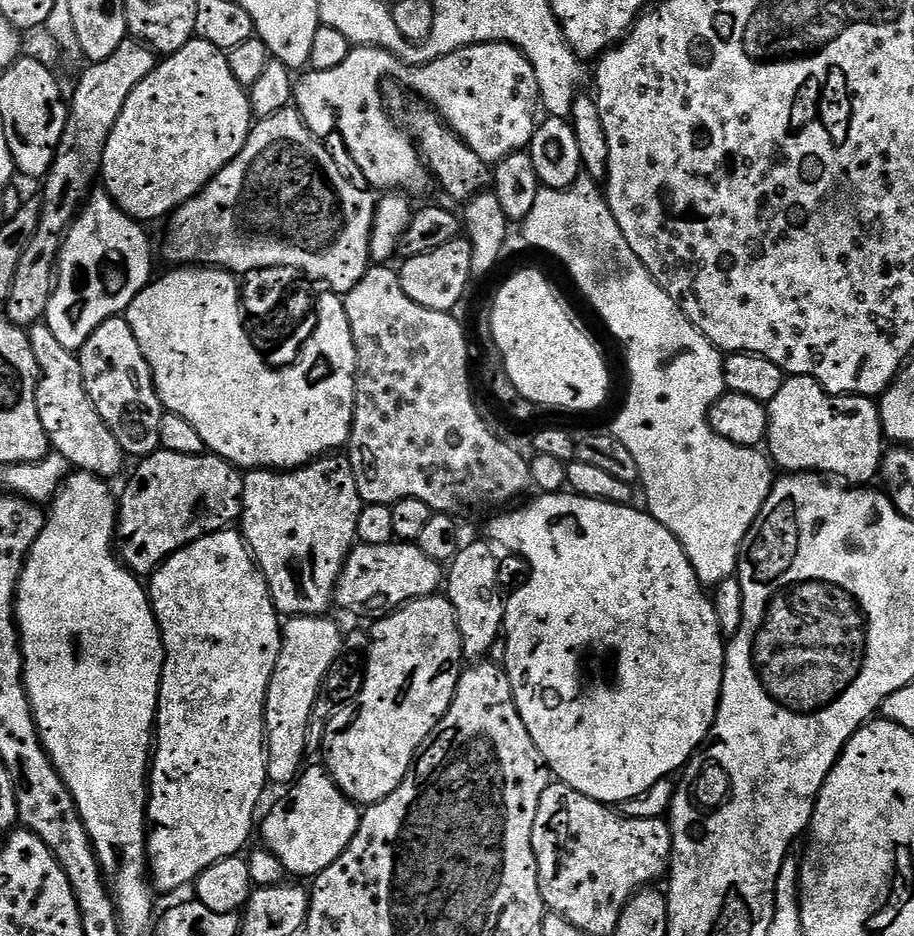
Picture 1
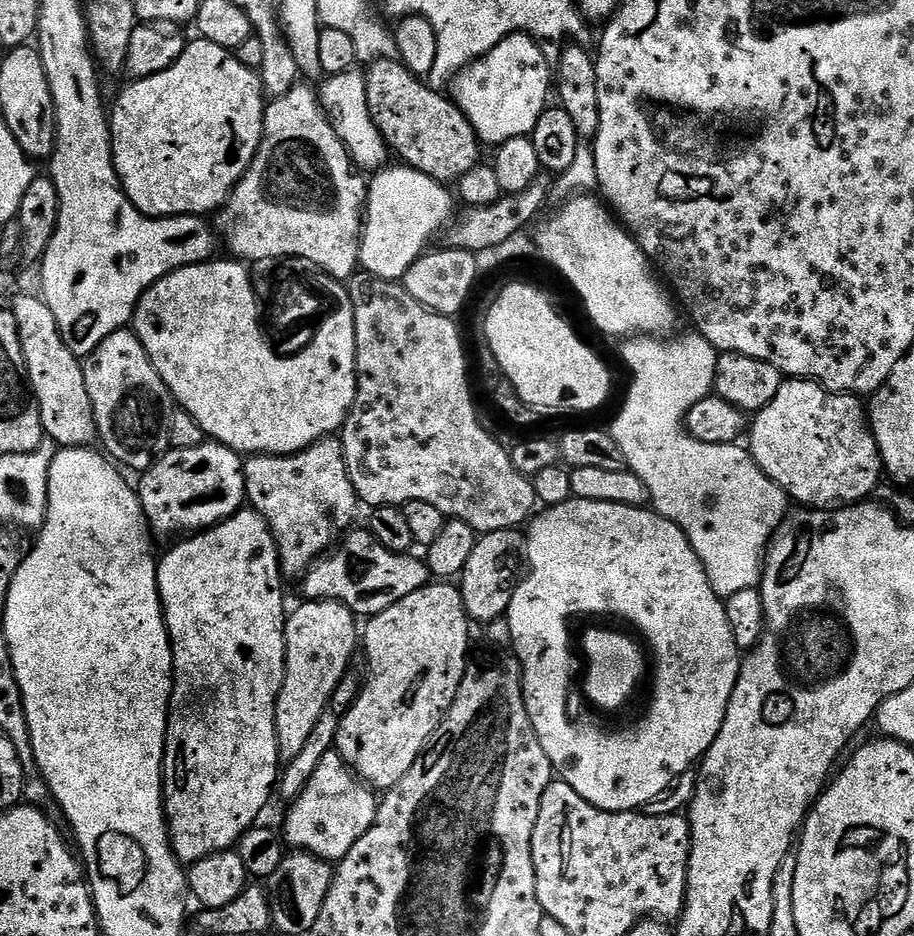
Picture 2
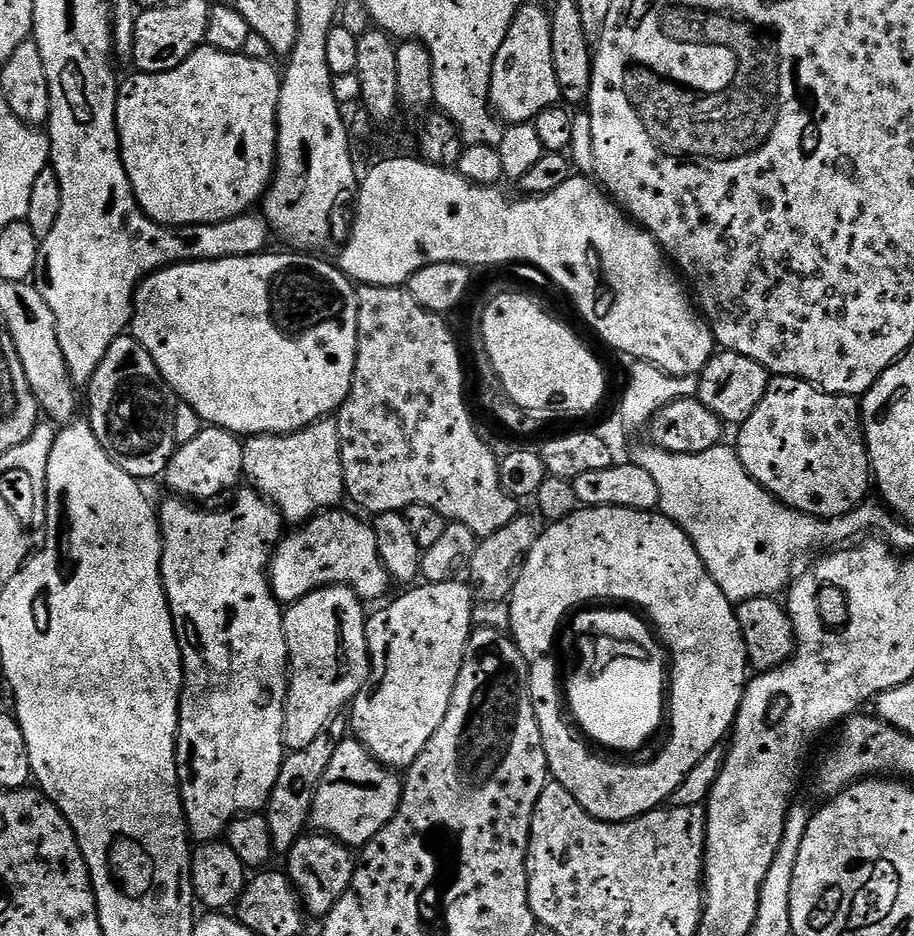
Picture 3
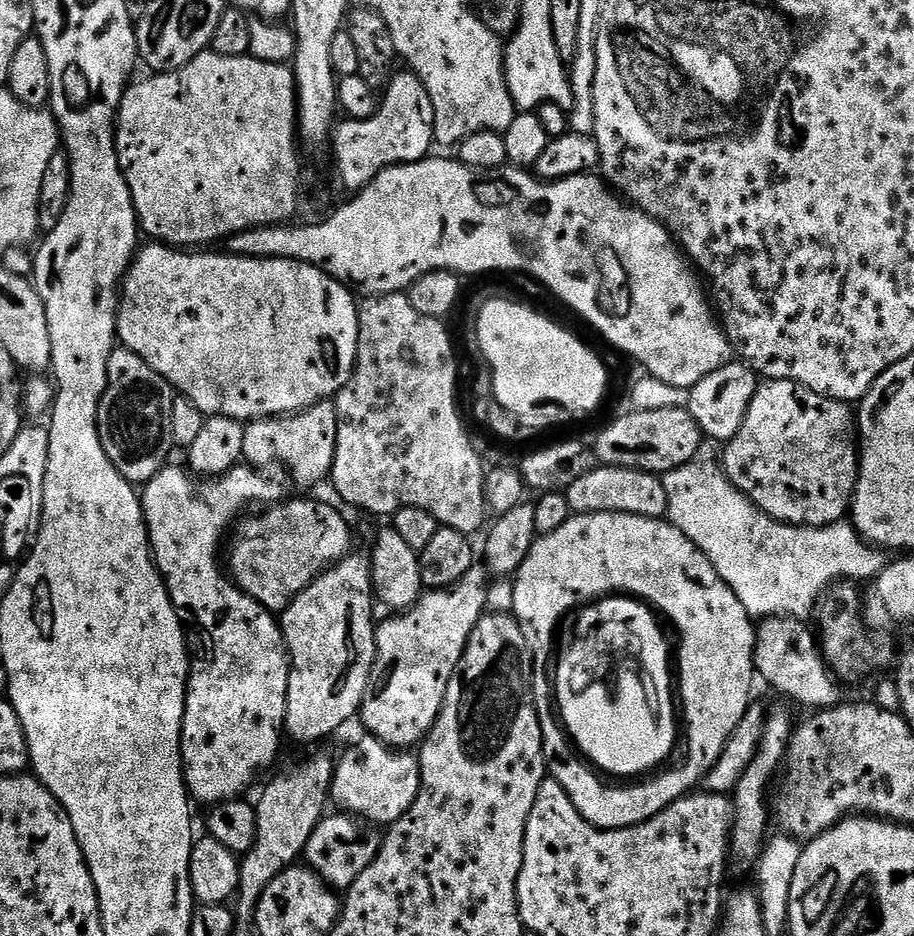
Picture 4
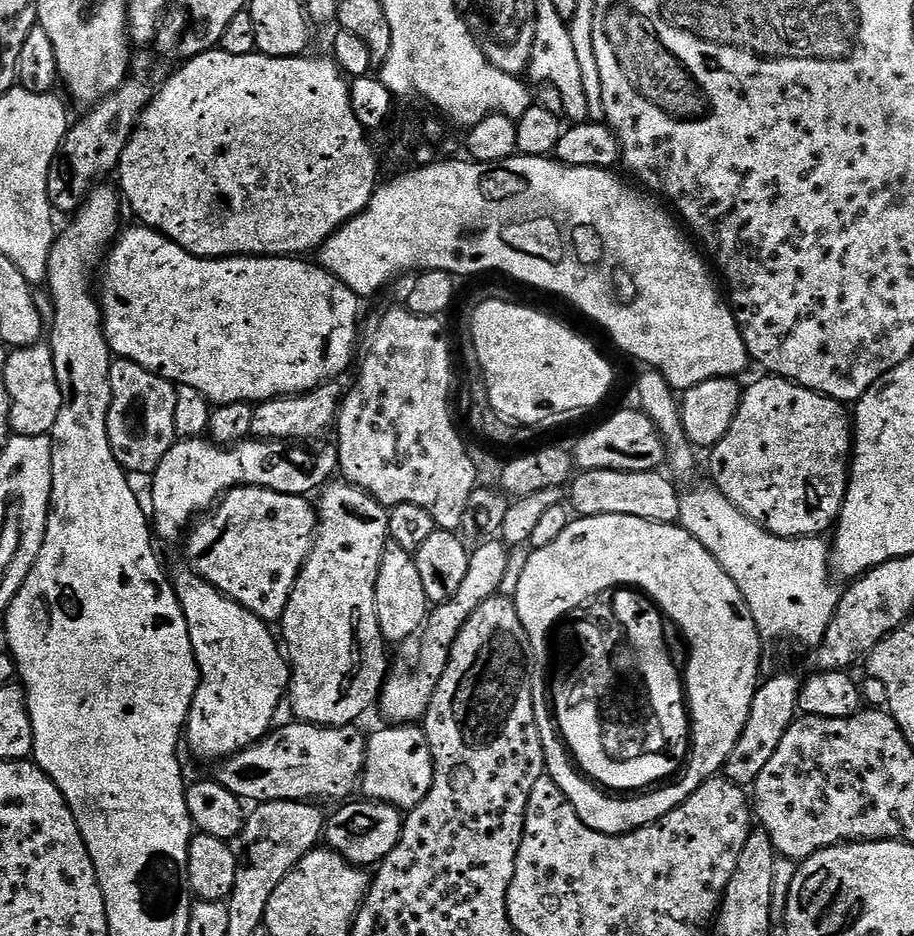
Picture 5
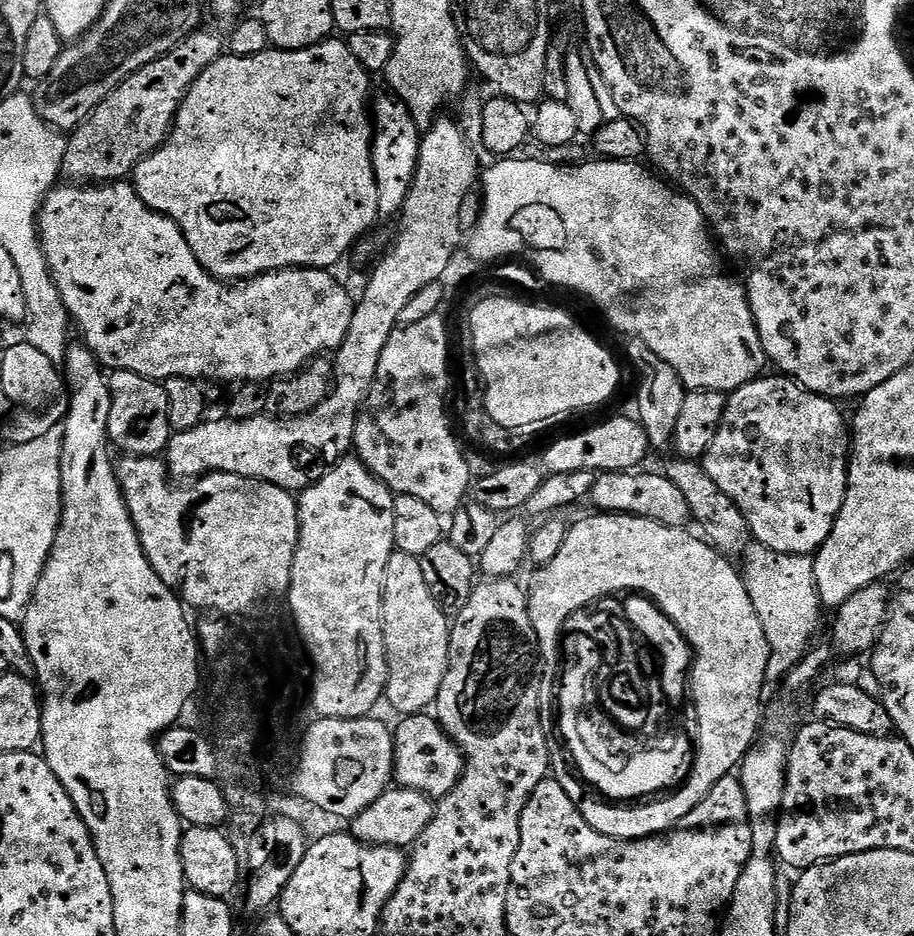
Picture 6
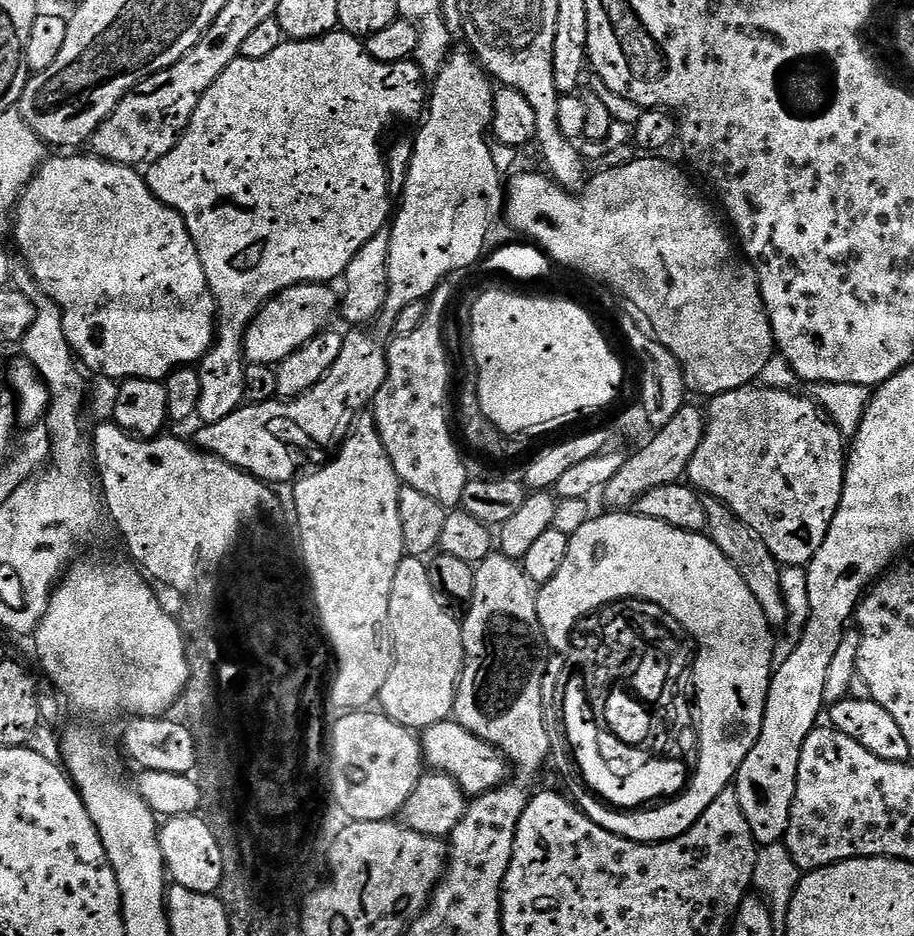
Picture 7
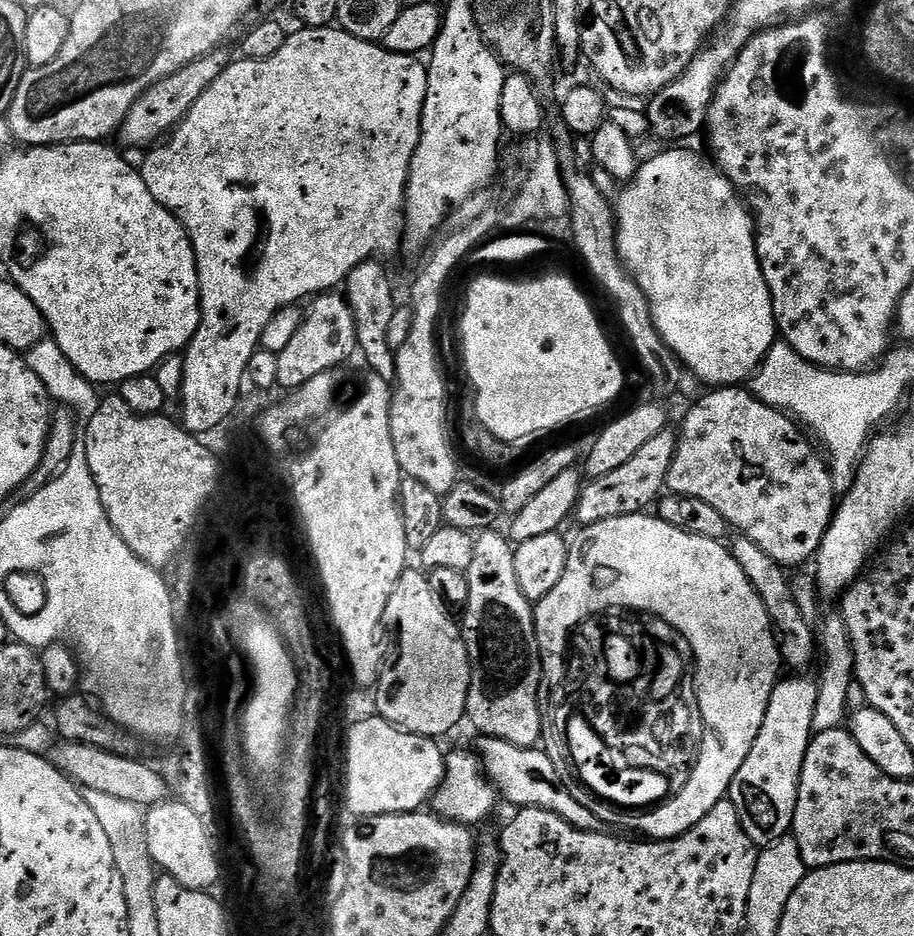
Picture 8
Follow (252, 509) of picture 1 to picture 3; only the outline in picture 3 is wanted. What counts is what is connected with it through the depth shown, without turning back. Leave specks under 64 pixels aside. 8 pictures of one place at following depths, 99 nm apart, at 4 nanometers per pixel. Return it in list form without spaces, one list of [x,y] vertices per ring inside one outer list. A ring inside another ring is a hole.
[[[335,419],[317,420],[315,424],[306,426],[297,432],[285,436],[250,436],[243,441],[244,474],[251,487],[259,492],[265,500],[275,504],[277,512],[289,525],[307,524],[313,516],[319,516],[337,507],[341,499],[345,499],[344,475],[342,474],[342,458],[340,457],[340,439]]]

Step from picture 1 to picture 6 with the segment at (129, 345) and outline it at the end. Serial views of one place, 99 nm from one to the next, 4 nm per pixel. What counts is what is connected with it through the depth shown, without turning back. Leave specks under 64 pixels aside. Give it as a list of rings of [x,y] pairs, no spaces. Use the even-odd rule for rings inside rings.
[[[113,371],[108,376],[108,389],[112,391],[108,423],[111,447],[121,448],[124,456],[160,456],[174,435],[163,383],[142,374]]]

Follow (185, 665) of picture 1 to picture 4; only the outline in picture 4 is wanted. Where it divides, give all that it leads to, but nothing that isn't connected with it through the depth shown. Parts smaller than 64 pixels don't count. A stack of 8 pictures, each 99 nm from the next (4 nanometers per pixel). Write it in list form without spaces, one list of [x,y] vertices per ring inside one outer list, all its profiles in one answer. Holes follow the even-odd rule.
[[[165,466],[161,472],[154,474],[154,478],[150,478],[148,484],[143,485],[144,521],[148,524],[148,543],[152,545],[152,558],[156,561],[156,568],[160,575],[164,577],[164,584],[168,587],[168,597],[172,599],[174,610],[178,614],[180,623],[184,626],[190,653],[188,693],[184,703],[184,721],[182,722],[182,734],[180,735],[180,757],[184,763],[184,785],[188,787],[189,797],[197,805],[215,806],[224,804],[228,800],[239,800],[245,795],[244,791],[252,784],[252,776],[258,775],[263,768],[268,768],[275,762],[276,755],[280,752],[280,735],[283,737],[286,732],[284,715],[286,714],[288,683],[290,682],[292,670],[288,659],[288,649],[284,642],[284,630],[281,621],[267,608],[263,608],[254,598],[250,598],[250,594],[246,594],[241,588],[236,587],[235,583],[226,575],[225,569],[224,572],[220,569],[219,560],[220,543],[224,540],[224,531],[235,522],[236,515],[243,508],[248,508],[251,504],[266,499],[267,496],[278,495],[280,484],[276,480],[271,480],[268,474],[251,466],[237,466],[229,472],[225,472],[219,478],[201,478],[189,471],[187,467],[184,467],[185,469],[172,467]]]

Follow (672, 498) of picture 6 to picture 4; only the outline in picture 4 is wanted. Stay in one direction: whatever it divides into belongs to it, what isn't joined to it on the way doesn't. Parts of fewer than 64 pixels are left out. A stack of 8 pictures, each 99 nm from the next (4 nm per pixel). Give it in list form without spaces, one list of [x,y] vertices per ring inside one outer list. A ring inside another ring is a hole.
[[[597,466],[590,474],[582,474],[574,486],[566,490],[573,513],[585,512],[625,512],[635,516],[667,517],[668,495],[663,479],[651,472],[641,472],[638,468],[610,468]]]

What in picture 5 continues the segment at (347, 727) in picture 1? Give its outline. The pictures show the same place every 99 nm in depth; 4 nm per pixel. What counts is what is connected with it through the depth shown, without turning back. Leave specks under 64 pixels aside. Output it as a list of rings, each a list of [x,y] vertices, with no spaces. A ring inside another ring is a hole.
[[[488,538],[480,549],[473,551],[468,558],[466,579],[458,588],[458,594],[450,598],[445,604],[435,605],[431,609],[430,619],[423,629],[420,640],[420,653],[416,656],[416,664],[391,665],[390,671],[384,681],[384,687],[380,689],[378,708],[381,708],[389,716],[393,725],[416,724],[423,721],[428,712],[430,702],[434,698],[434,690],[442,678],[442,674],[448,665],[450,650],[458,638],[464,623],[478,610],[482,602],[486,602],[491,596],[497,595],[508,576],[508,552],[509,545],[503,539]]]

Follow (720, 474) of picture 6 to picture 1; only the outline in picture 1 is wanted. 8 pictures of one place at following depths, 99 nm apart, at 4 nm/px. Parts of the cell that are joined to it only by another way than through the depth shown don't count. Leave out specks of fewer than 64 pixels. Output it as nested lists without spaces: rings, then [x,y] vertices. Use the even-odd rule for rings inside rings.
[[[794,376],[785,379],[782,390],[778,390],[776,397],[767,406],[766,452],[777,469],[784,468],[780,470],[788,474],[823,474],[828,478],[839,478],[848,486],[868,486],[873,483],[872,479],[880,476],[880,465],[884,462],[886,451],[886,437],[880,421],[880,410],[873,397],[833,396],[814,378]]]

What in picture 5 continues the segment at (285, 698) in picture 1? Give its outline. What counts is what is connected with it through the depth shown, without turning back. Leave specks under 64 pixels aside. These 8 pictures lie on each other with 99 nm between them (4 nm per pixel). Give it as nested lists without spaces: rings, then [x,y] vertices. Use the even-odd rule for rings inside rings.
[[[332,482],[319,493],[320,504],[318,500],[318,527],[316,529],[315,540],[312,545],[312,553],[306,558],[306,562],[300,571],[300,577],[296,579],[294,590],[290,594],[290,602],[284,611],[282,627],[284,627],[284,640],[286,645],[286,655],[290,661],[292,670],[292,682],[290,685],[290,704],[296,711],[295,719],[305,724],[322,724],[326,728],[341,728],[343,724],[356,724],[359,716],[367,710],[368,707],[375,705],[380,699],[380,689],[384,687],[384,681],[390,671],[390,659],[384,653],[386,641],[380,627],[378,626],[378,614],[374,606],[374,590],[378,582],[378,570],[382,562],[384,545],[389,543],[388,534],[388,513],[389,509],[383,504],[379,504],[370,494],[366,494],[361,488],[356,488],[347,482]]]

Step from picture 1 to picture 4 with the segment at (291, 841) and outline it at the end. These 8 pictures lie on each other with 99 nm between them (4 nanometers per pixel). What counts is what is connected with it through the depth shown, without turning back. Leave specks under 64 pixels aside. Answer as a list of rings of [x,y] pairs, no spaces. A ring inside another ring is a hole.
[[[367,734],[361,735],[361,740],[344,756],[344,761],[336,764],[336,772],[332,776],[331,803],[337,804],[339,811],[351,814],[365,822],[376,826],[390,826],[402,814],[410,810],[414,798],[420,793],[420,762],[411,751],[389,748],[381,740]]]

